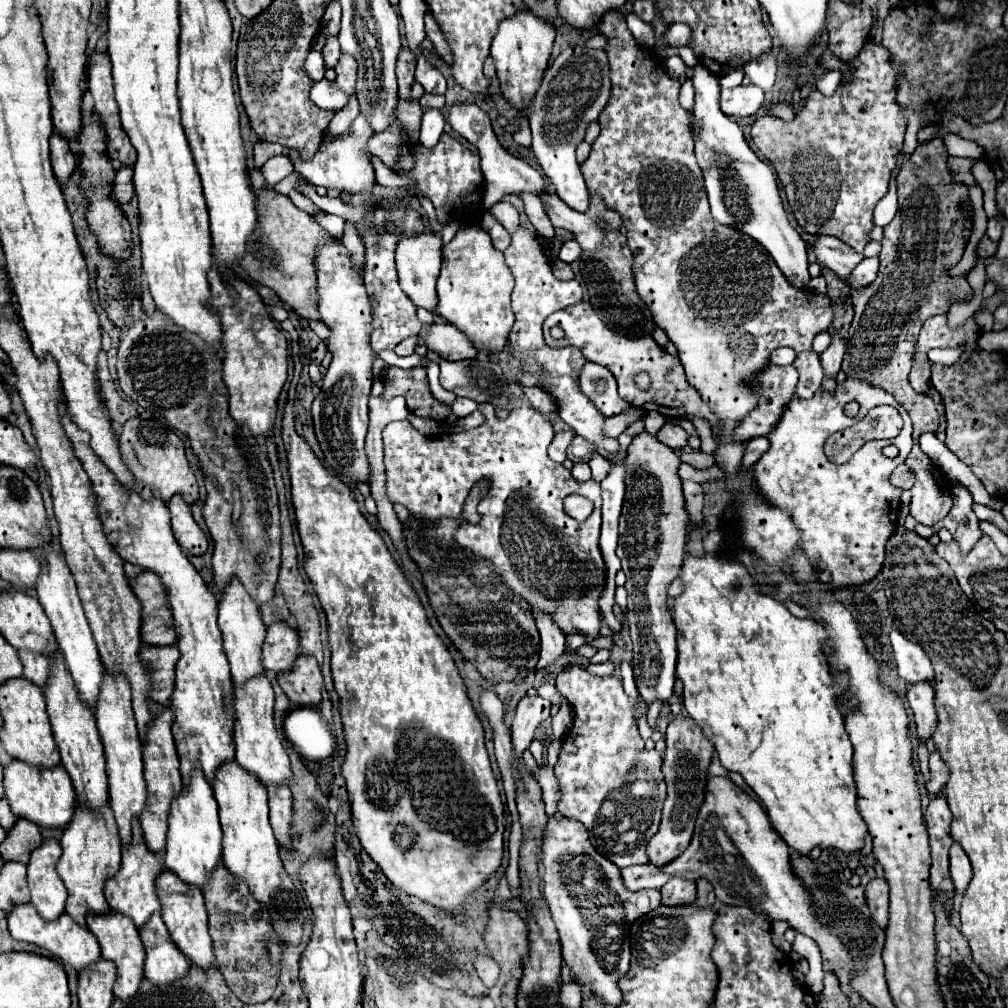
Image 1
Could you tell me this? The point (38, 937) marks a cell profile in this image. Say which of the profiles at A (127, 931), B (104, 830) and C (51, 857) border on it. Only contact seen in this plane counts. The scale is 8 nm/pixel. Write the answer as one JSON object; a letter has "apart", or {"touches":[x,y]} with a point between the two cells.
{"A":{"touches":[95,939]},"B":{"touches":[74,921]},"C":{"touches":[41,916]}}

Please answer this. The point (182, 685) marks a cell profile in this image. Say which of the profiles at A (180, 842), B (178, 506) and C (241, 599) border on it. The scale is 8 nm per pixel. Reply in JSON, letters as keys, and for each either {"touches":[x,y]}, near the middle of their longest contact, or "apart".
{"A":{"touches":[203,775]},"B":{"touches":[173,532]},"C":{"touches":[223,646]}}

